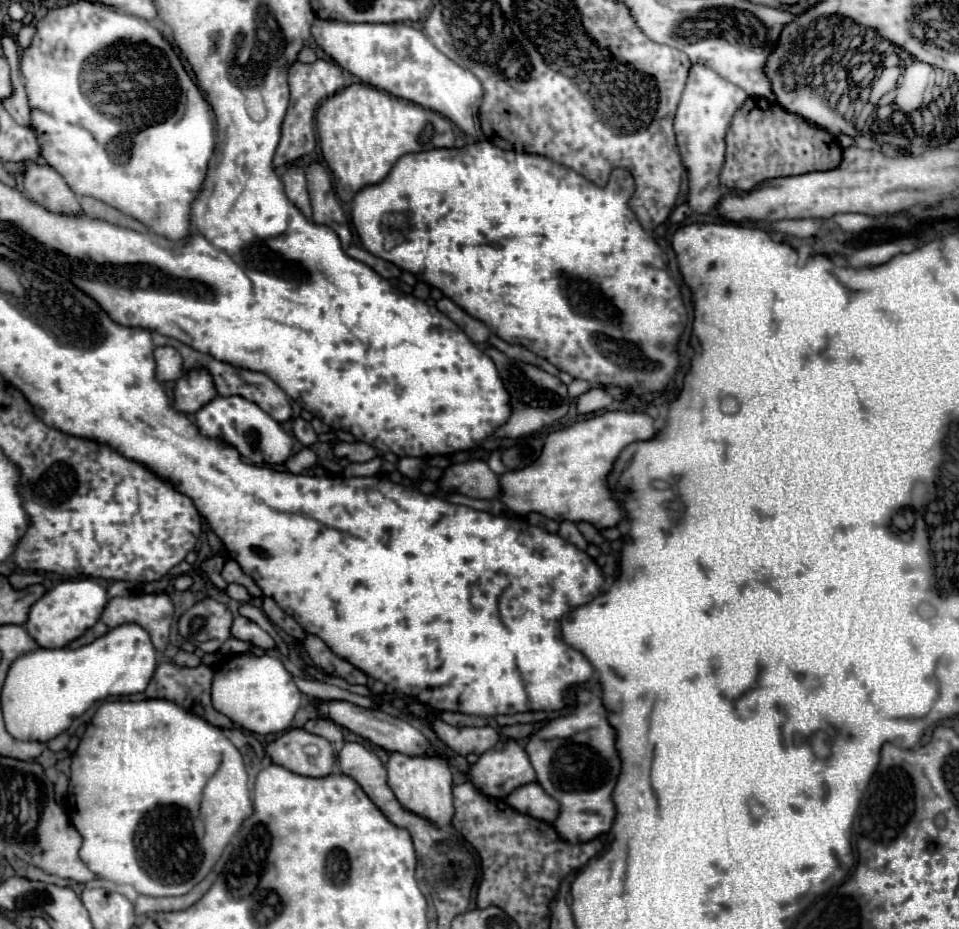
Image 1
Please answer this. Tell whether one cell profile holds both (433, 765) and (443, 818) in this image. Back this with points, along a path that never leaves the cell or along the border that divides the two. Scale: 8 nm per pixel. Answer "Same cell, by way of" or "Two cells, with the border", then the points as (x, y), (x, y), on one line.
Same cell, by way of (436, 798), (443, 809)

